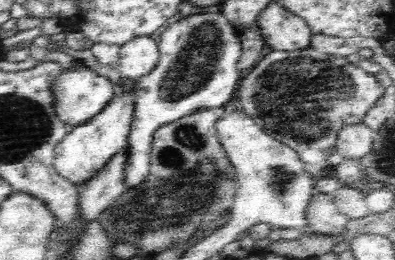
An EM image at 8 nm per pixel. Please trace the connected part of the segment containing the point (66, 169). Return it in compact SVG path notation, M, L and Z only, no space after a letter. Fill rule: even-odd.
M134 87L125 96L116 97L112 105L104 109L104 113L90 121L88 125L74 128L68 133L62 142L55 149L56 171L62 179L72 186L82 189L94 177L100 176L105 172L106 166L120 153L125 153L129 133L131 131L131 122L133 117L133 96L131 95Z

